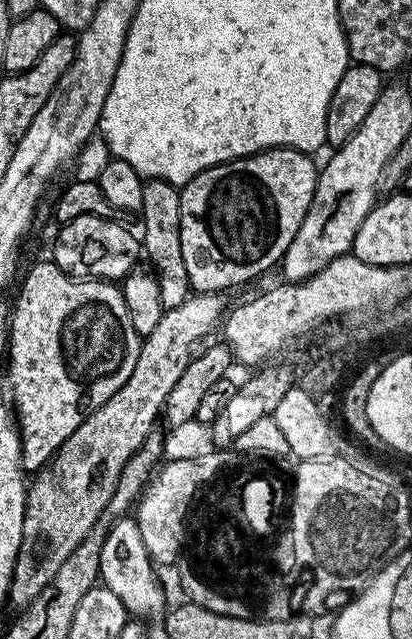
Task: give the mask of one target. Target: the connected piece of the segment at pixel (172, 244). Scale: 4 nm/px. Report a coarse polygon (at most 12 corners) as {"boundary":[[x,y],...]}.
{"boundary":[[145,179],[142,252],[165,310],[193,291],[180,188]]}

